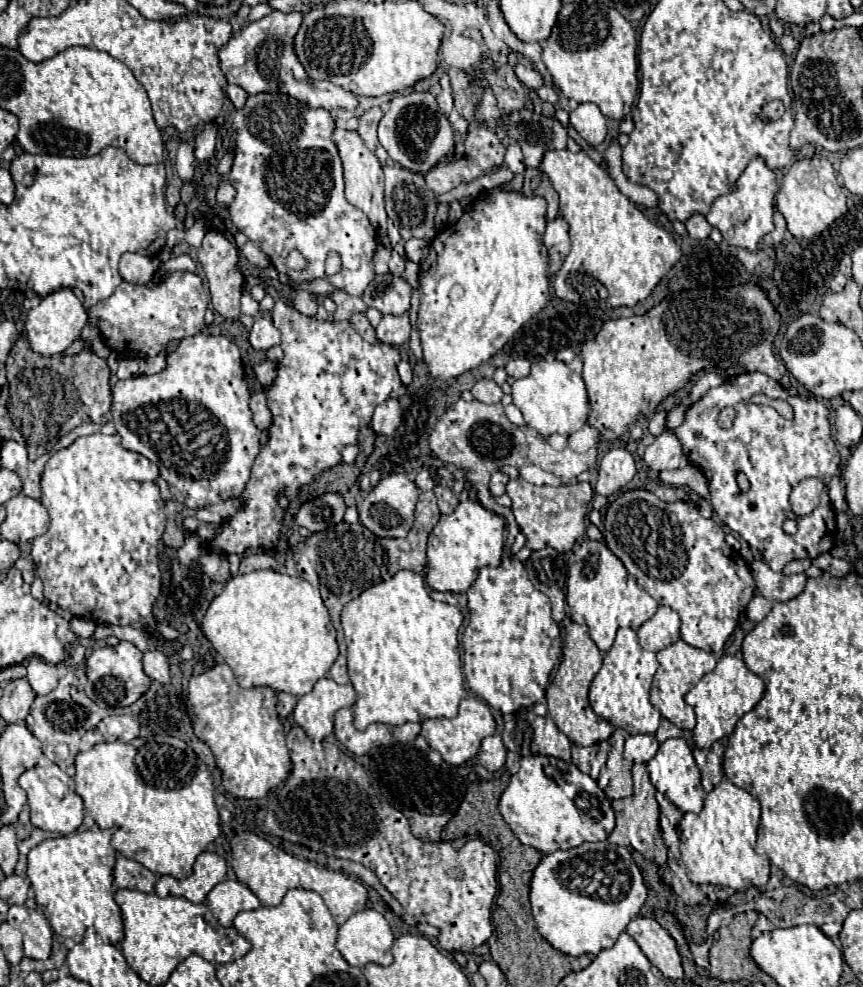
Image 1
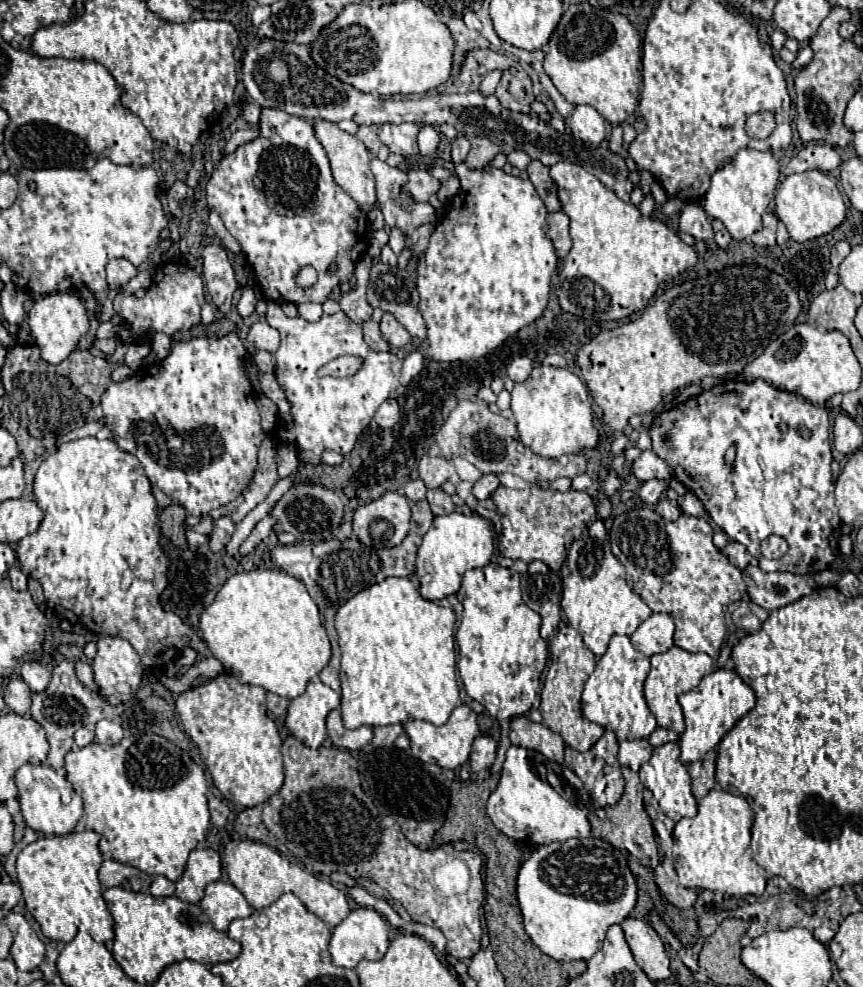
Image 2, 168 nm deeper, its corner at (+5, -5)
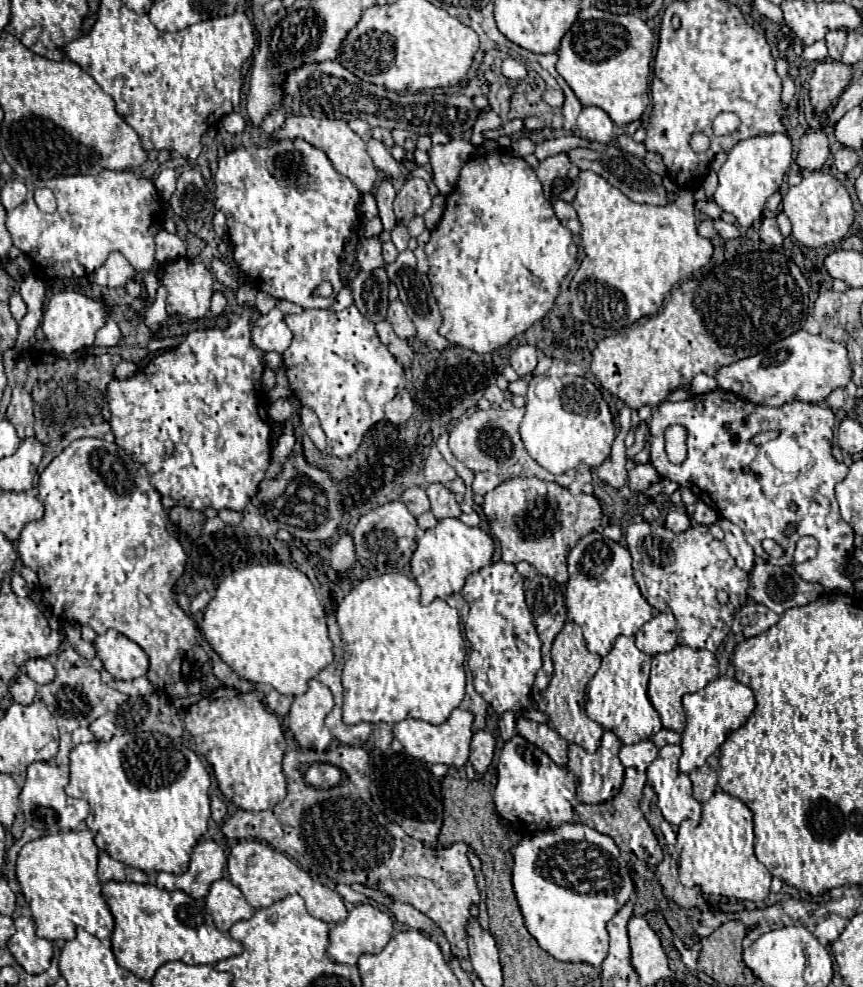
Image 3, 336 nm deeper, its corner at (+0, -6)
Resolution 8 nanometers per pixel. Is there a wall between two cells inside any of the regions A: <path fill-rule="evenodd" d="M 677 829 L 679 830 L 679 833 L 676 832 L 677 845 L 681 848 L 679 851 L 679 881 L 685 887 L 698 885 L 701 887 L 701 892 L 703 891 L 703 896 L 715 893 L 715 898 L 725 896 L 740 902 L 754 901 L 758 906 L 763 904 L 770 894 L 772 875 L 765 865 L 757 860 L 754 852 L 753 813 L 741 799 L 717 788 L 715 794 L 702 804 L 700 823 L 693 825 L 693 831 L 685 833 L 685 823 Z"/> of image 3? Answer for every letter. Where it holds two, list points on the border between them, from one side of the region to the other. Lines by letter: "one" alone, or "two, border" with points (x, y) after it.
A: one

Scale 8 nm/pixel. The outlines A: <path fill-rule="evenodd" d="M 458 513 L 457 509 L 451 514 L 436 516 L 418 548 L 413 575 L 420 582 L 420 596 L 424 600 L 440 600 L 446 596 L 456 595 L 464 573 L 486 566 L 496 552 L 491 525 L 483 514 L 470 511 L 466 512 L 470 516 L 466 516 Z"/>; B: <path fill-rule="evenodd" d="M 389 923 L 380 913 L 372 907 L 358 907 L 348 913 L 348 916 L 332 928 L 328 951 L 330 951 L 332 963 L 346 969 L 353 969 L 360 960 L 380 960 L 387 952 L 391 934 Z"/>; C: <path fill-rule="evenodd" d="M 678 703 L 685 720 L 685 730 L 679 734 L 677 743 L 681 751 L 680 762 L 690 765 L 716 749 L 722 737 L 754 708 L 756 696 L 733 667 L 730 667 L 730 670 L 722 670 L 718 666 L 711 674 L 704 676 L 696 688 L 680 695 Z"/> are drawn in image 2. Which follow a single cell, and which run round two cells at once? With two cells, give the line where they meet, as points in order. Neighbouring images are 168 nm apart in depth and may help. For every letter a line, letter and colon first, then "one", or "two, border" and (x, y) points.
A: one
B: one
C: one

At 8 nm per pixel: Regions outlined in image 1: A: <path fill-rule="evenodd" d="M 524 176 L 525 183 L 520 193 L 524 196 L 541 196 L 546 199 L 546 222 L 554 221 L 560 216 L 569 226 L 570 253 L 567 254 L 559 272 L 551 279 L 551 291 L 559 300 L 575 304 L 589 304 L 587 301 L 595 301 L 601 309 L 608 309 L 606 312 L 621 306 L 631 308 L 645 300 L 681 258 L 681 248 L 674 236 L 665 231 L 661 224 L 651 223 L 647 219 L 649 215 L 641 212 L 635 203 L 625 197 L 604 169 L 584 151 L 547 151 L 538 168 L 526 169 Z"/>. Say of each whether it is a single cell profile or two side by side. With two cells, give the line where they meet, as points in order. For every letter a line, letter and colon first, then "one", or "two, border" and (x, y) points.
A: two, border (537, 170), (540, 170), (548, 178), (550, 185), (557, 194), (560, 215)

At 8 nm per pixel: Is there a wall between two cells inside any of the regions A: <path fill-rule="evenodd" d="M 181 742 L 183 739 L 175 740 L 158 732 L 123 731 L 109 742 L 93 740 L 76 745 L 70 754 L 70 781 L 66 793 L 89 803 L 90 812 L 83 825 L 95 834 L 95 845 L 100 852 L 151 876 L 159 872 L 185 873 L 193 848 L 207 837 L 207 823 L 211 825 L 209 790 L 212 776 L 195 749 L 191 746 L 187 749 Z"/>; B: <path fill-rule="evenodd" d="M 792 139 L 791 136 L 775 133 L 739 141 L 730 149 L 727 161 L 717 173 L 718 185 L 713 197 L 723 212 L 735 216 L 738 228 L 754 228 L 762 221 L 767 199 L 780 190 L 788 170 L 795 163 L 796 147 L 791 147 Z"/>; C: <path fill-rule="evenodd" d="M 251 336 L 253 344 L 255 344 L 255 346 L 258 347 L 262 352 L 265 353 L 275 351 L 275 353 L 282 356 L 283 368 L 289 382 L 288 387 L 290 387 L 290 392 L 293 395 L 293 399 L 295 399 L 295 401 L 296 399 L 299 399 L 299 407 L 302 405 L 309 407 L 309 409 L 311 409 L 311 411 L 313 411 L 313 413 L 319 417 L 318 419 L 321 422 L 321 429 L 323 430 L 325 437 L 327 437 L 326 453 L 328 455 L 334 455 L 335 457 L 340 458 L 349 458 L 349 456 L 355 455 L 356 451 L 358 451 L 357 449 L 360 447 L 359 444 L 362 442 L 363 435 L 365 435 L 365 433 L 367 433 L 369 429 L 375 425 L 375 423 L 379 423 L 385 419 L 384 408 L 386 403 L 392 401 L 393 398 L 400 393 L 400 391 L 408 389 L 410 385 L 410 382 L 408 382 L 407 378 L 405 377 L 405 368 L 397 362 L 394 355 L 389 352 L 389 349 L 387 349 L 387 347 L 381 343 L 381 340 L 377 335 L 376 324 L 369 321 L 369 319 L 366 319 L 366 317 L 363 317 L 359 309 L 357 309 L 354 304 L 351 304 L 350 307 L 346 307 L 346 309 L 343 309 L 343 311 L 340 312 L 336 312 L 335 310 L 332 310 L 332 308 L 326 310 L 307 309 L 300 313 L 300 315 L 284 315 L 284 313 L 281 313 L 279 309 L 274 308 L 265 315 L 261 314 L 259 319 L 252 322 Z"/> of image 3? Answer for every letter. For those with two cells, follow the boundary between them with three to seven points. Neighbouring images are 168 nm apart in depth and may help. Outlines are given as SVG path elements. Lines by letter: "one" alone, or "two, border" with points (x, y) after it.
A: one
B: one
C: two, border (284, 315), (284, 322), (292, 337), (282, 355)

